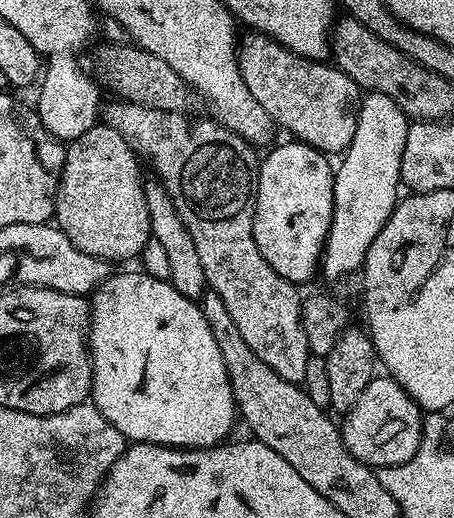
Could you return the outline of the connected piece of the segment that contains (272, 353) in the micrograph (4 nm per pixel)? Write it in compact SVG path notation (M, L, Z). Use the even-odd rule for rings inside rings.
M113 100L103 110L104 125L115 128L115 132L119 132L123 140L127 140L134 154L142 159L149 158L154 172L157 173L154 174L156 181L161 182L167 196L171 196L179 216L183 216L183 224L187 224L187 232L191 232L191 240L195 240L208 289L217 294L219 300L223 300L227 312L231 312L231 320L235 328L239 328L239 336L247 340L247 348L251 348L251 352L255 352L255 356L259 356L259 360L263 360L267 368L279 372L283 380L304 383L307 360L311 355L301 323L302 295L297 295L298 287L294 283L283 280L283 276L279 276L275 268L271 268L271 264L263 260L253 235L258 151L244 138L232 134L216 120L208 122L205 118L189 117L193 116L147 108L124 100Z

